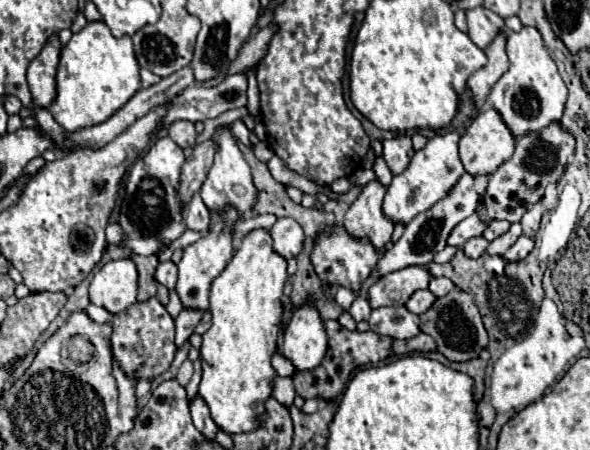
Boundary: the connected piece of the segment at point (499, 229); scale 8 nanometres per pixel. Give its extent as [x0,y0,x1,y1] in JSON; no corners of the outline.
[483,221,509,241]

